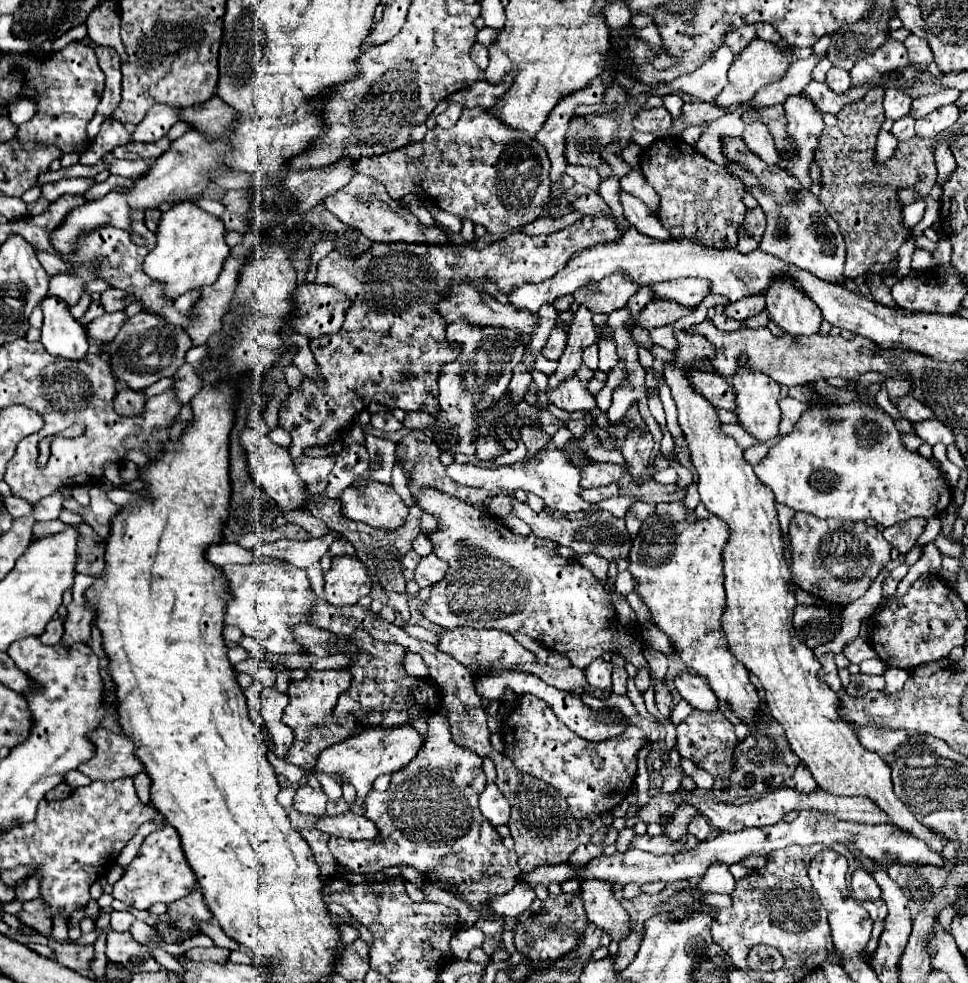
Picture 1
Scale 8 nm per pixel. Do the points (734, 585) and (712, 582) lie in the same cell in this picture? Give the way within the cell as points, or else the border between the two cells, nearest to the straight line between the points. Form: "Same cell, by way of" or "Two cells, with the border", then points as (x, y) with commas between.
Two cells, with the border (714, 515), (724, 520), (730, 530), (729, 539), (725, 544), (723, 552), (726, 606), (721, 622), (733, 656), (743, 665)

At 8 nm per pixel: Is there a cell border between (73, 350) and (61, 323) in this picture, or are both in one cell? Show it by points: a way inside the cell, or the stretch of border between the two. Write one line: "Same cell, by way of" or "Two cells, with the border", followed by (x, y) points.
Same cell, by way of (59, 336)

